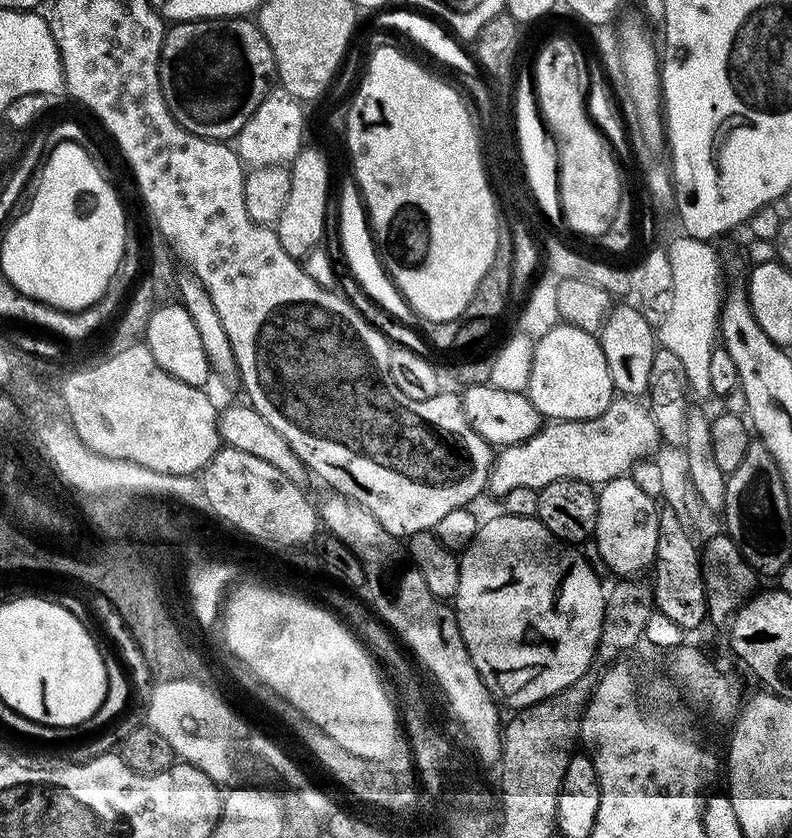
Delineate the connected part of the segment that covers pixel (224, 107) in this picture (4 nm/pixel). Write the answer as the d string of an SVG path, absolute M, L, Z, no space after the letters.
M226 16L218 20L182 20L173 23L165 31L162 50L160 51L160 85L162 86L162 94L172 117L190 134L201 136L207 140L231 141L242 130L242 126L246 126L246 122L252 117L254 110L258 110L261 102L270 95L271 88L268 87L274 84L276 79L274 50L270 50L270 42L266 42L266 38L255 19L243 16Z

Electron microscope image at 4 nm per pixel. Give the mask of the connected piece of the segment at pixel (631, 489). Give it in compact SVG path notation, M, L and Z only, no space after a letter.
M625 474L608 480L605 484L599 485L596 497L598 506L598 518L596 519L596 530L594 533L594 545L600 560L612 572L617 572L620 578L636 578L647 573L655 562L655 550L658 545L659 507L657 501L650 494L638 487L631 475Z

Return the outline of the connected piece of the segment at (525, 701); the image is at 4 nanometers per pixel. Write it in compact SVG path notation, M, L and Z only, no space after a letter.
M497 514L493 520L484 520L481 523L480 531L471 544L464 549L459 557L460 577L458 578L458 590L454 597L454 611L456 620L460 623L460 633L468 647L470 658L482 678L482 682L487 686L489 692L497 701L509 704L512 710L519 710L531 706L534 703L551 695L558 694L559 691L566 690L572 682L577 681L586 673L596 658L596 647L599 644L599 632L602 630L604 602L606 588L600 585L600 580L596 577L596 572L579 556L575 547L569 546L556 539L546 530L546 526L541 524L535 516L532 517L512 517L505 514Z

